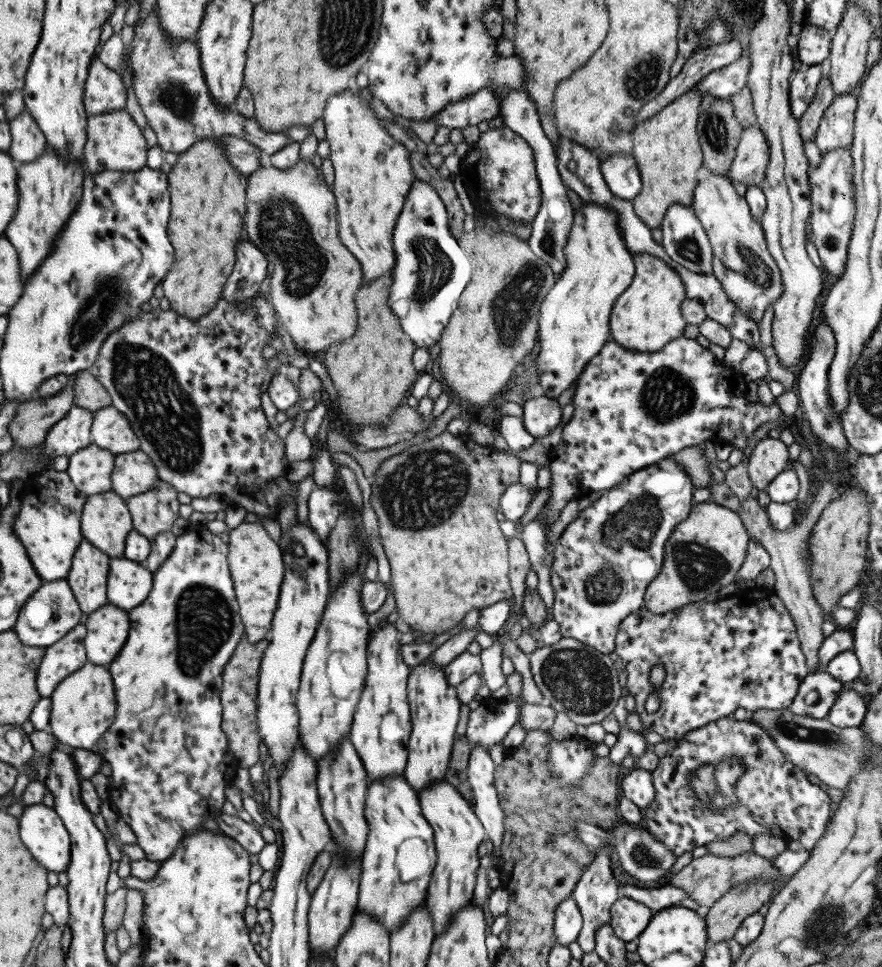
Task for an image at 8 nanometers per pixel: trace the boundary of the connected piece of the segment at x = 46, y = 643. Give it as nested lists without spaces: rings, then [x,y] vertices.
[[[61,579],[60,581],[42,584],[38,588],[38,592],[32,594],[32,598],[20,610],[20,618],[18,618],[18,624],[14,626],[14,630],[26,646],[48,648],[59,642],[67,632],[80,624],[80,618],[82,618],[82,612],[79,602],[76,600],[68,582]]]

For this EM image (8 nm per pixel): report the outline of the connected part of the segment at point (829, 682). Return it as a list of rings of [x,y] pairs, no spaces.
[[[826,671],[809,673],[800,684],[789,709],[798,716],[826,719],[843,685]]]

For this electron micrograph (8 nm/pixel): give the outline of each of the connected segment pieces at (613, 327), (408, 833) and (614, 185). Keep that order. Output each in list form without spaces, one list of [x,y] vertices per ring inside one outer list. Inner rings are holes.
[[[634,253],[635,275],[630,286],[617,298],[609,322],[611,340],[625,349],[651,353],[683,336],[687,322],[680,306],[687,294],[679,274],[663,258],[652,253]]]
[[[392,775],[372,781],[365,799],[364,814],[368,823],[368,836],[361,856],[357,908],[358,911],[378,917],[390,936],[391,932],[405,921],[408,914],[427,898],[432,871],[437,861],[433,828],[424,818],[419,796],[414,794],[412,786],[408,786],[404,775]],[[412,838],[424,840],[428,848],[420,858],[420,866],[404,868],[408,870],[408,874],[412,874],[410,878],[406,878],[402,868],[398,866],[398,848]]]
[[[616,153],[601,164],[608,188],[620,199],[631,201],[641,191],[643,182],[632,154]]]

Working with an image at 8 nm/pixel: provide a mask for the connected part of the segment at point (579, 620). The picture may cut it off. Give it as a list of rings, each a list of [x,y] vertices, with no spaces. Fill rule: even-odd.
[[[666,457],[629,474],[610,490],[602,491],[595,502],[566,526],[562,536],[555,542],[551,566],[555,597],[550,615],[560,625],[563,637],[574,638],[608,656],[615,650],[620,623],[644,606],[646,590],[664,563],[666,542],[672,537],[672,531],[692,511],[695,489],[687,470],[676,459]]]

